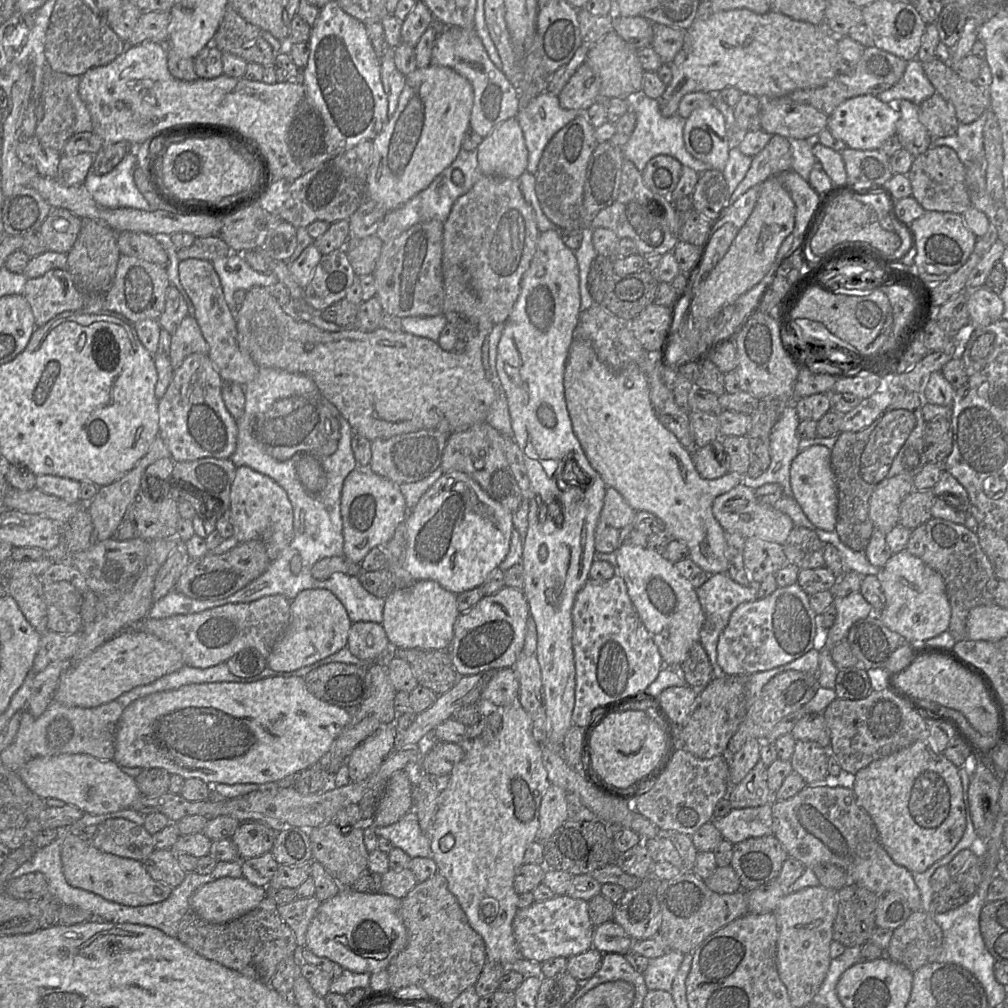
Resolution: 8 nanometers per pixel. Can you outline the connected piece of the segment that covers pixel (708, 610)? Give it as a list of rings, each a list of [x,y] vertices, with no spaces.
[[[716,573],[709,576],[706,582],[696,589],[697,597],[704,612],[704,623],[700,631],[699,642],[705,649],[713,667],[713,678],[726,676],[717,663],[717,644],[719,637],[727,626],[732,612],[742,603],[758,599],[758,584],[743,586],[725,573]]]

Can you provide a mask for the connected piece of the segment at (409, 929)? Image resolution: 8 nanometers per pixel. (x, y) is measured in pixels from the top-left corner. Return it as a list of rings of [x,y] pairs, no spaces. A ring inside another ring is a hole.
[[[438,872],[427,880],[418,882],[401,899],[400,915],[406,928],[406,945],[386,968],[389,988],[399,990],[408,986],[417,986],[425,993],[451,1005],[464,990],[475,985],[487,962],[483,938],[469,925],[467,916],[457,898],[448,889],[446,878]]]

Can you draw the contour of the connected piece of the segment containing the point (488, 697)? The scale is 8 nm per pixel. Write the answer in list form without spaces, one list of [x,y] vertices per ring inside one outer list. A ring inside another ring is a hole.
[[[513,667],[499,669],[492,676],[480,699],[496,706],[506,706],[518,701],[519,681]]]

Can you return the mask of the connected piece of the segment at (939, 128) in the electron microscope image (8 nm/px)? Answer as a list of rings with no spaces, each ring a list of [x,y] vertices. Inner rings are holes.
[[[937,92],[920,104],[918,117],[932,140],[954,135],[960,124],[952,103]]]

